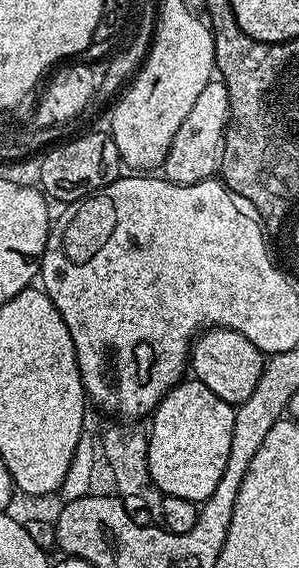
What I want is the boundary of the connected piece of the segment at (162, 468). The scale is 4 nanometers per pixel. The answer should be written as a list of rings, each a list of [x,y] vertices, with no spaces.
[[[185,378],[157,404],[151,413],[153,425],[147,428],[149,445],[147,446],[147,466],[150,467],[151,478],[163,496],[187,498],[194,502],[204,502],[219,486],[219,478],[223,478],[223,470],[227,467],[227,454],[231,451],[231,430],[235,430],[234,405],[223,402],[203,382],[195,378]]]

